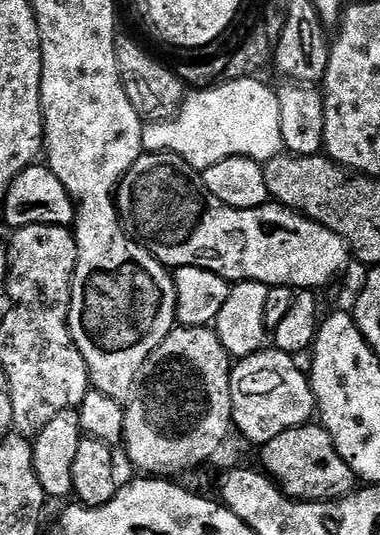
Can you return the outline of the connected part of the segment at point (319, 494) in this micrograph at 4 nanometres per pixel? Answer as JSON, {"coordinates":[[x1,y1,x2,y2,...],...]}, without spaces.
{"coordinates":[[308,423,285,431,277,435,277,439,269,439,269,443,262,445,261,453,262,472,294,500,325,501,345,497,356,488,355,472,345,463,345,459,341,459,322,424]]}

